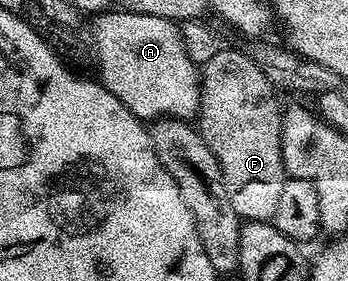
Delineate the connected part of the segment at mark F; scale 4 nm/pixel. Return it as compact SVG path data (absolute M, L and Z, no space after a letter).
M221 47L213 58L203 65L200 70L201 74L201 105L197 108L197 116L195 118L196 128L199 130L205 146L215 155L215 159L221 168L221 176L225 178L225 190L227 191L227 199L231 199L231 207L237 212L238 217L245 221L267 221L272 222L275 215L275 207L279 207L279 195L283 191L283 183L287 180L285 172L285 164L281 159L281 120L279 118L279 109L277 113L278 94L273 89L271 83L267 81L266 75L254 63L252 56L248 52L240 53L237 49L227 49Z

